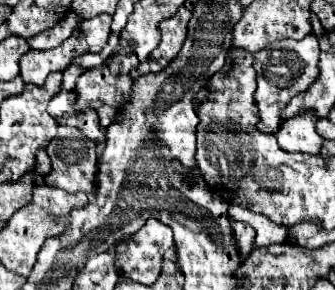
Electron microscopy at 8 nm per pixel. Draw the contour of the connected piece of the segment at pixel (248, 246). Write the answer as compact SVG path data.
M234 223L234 239L238 243L238 253L242 259L246 259L252 251L252 245L254 245L254 229L246 223Z

